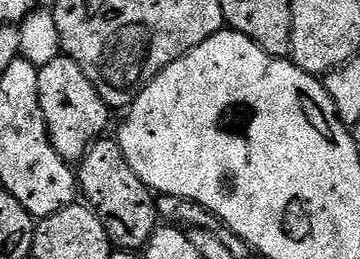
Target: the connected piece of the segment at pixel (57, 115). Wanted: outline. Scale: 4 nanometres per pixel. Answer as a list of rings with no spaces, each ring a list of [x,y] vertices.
[[[60,56],[39,67],[39,103],[53,148],[64,162],[78,163],[106,131],[109,107],[72,58]]]

